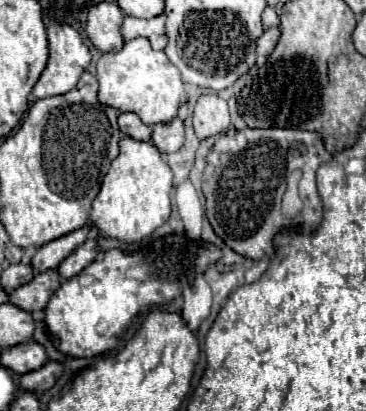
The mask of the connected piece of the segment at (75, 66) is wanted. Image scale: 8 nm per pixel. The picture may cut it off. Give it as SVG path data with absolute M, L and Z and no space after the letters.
M51 25L47 29L47 39L49 39L49 61L47 61L47 67L45 67L43 75L39 77L39 81L33 87L33 95L37 99L69 93L77 85L79 77L83 75L83 71L91 63L91 53L85 47L81 35L73 27L69 27L69 25Z

